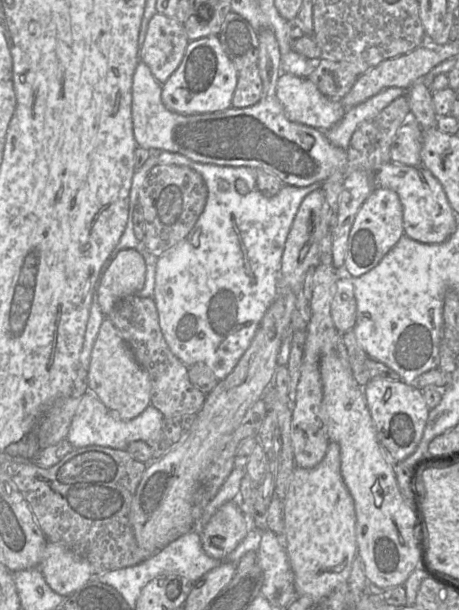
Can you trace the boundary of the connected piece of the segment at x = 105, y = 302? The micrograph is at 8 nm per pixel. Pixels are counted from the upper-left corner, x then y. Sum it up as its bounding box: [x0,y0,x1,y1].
[97,249,145,317]

